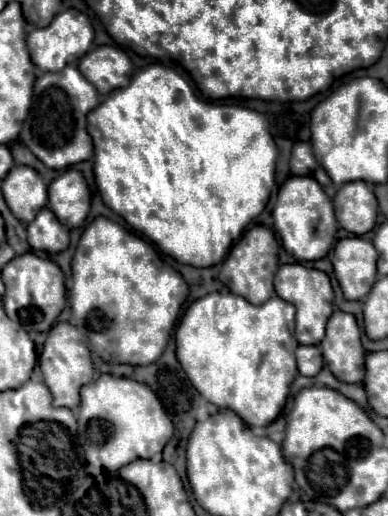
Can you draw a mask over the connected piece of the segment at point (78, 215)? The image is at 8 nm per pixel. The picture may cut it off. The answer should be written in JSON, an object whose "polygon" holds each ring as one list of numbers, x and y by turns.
{"polygon":[[67,169,49,185,49,209,69,227,81,227,89,215,91,197,83,175,77,169]]}

